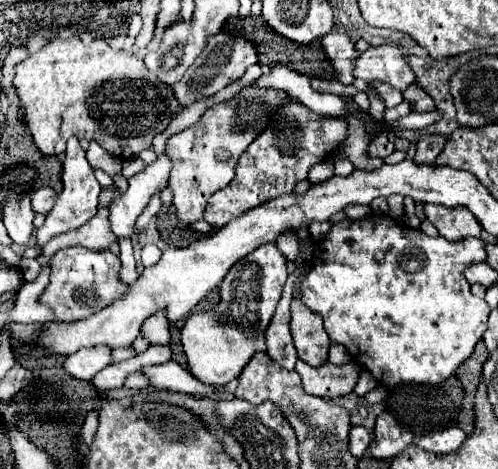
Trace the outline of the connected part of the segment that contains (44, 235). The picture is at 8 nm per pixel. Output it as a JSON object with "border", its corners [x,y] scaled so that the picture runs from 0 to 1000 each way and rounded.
{"border":[[[137,294],[137,316],[133,316],[133,328],[129,328],[129,337],[124,337],[124,392],[129,392],[129,401],[124,401],[124,409],[120,409],[108,443],[104,443],[100,456],[92,461],[88,482],[72,490],[72,529],[52,529],[52,537],[48,537],[48,542],[56,542],[60,550],[72,550],[72,546],[76,546],[76,533],[84,533],[108,503],[169,482],[181,465],[189,465],[189,456],[193,456],[193,448],[197,448],[201,392],[197,392],[197,384],[189,380],[185,354],[177,354],[173,324],[161,316],[157,294]]]}

